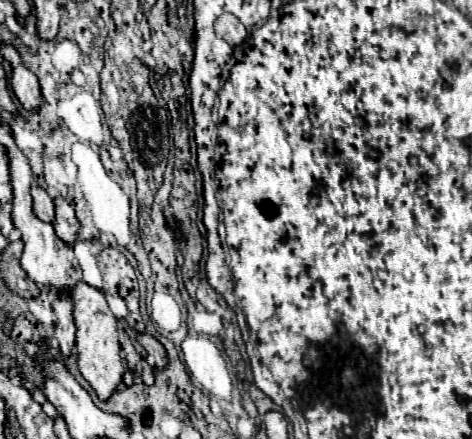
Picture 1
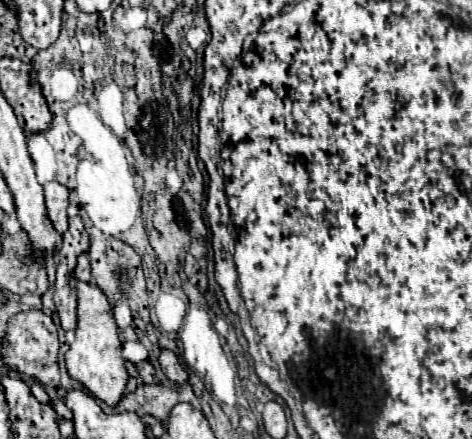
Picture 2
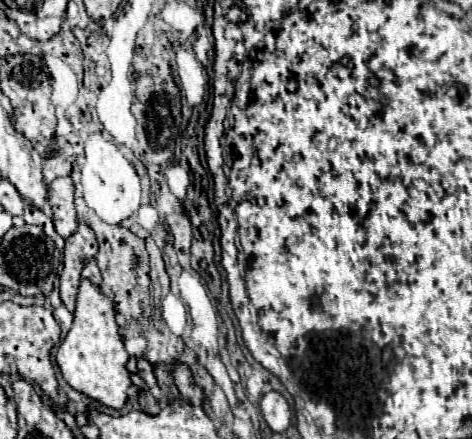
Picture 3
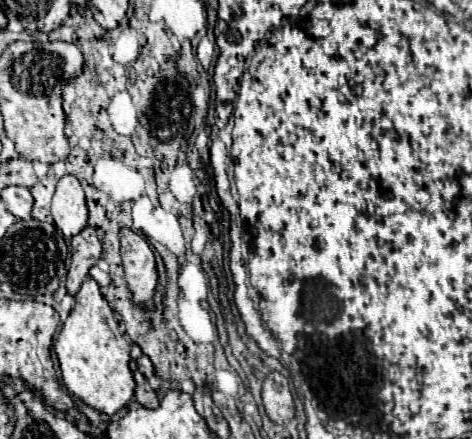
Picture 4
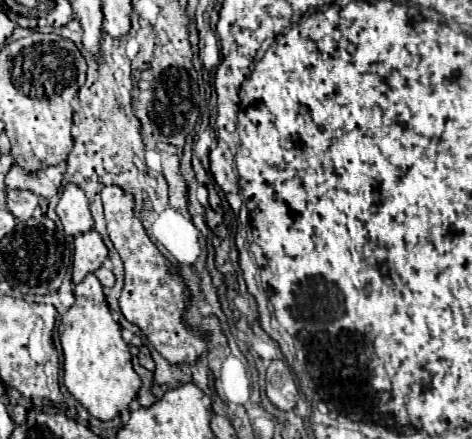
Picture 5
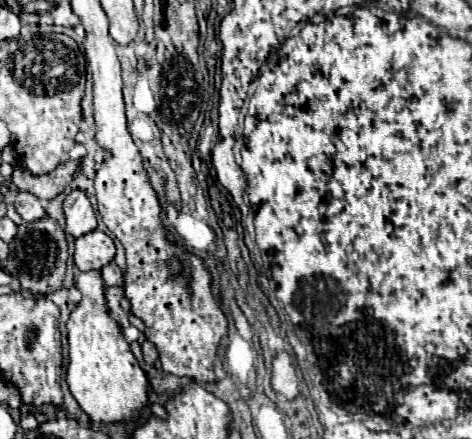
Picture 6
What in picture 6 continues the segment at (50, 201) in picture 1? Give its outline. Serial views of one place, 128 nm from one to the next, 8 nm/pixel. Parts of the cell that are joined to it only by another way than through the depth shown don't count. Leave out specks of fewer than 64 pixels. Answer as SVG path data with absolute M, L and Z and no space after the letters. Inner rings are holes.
M72 190L66 196L64 214L66 214L66 232L72 234L74 238L80 238L96 230L96 214L82 190Z

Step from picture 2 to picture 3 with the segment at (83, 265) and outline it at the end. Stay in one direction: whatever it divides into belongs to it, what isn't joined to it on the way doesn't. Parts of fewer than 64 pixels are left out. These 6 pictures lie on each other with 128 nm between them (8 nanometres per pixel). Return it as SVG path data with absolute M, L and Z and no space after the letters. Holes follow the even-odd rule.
M90 260L86 266L84 266L84 270L82 270L82 278L88 278L92 284L100 284L102 282L102 276L100 276L100 270L98 270L98 264L96 264L96 260Z

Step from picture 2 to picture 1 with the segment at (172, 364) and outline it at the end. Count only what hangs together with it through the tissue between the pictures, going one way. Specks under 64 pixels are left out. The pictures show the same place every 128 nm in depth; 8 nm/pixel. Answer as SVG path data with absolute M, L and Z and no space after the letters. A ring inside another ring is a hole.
M140 334L138 336L140 344L146 348L147 357L146 361L154 368L166 368L168 366L168 354L166 354L166 348L152 336L148 334Z

